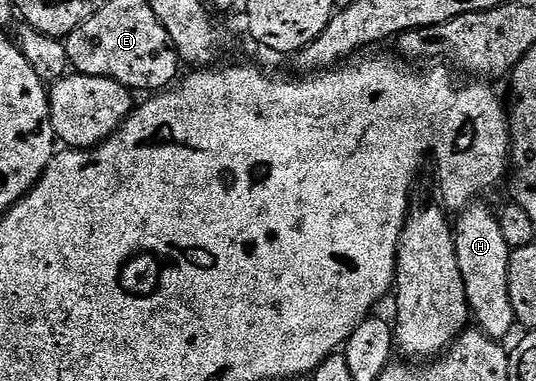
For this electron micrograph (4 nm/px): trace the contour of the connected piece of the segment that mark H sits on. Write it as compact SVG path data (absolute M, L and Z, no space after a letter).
M467 205L459 213L463 214L459 216L458 222L456 218L456 225L453 227L456 260L460 260L460 276L464 276L466 299L470 305L470 313L477 329L484 331L490 338L506 340L506 337L510 334L510 329L516 326L514 309L510 303L510 293L508 292L508 272L510 271L512 247L506 241L499 219L495 215L493 218L484 207L478 205Z

